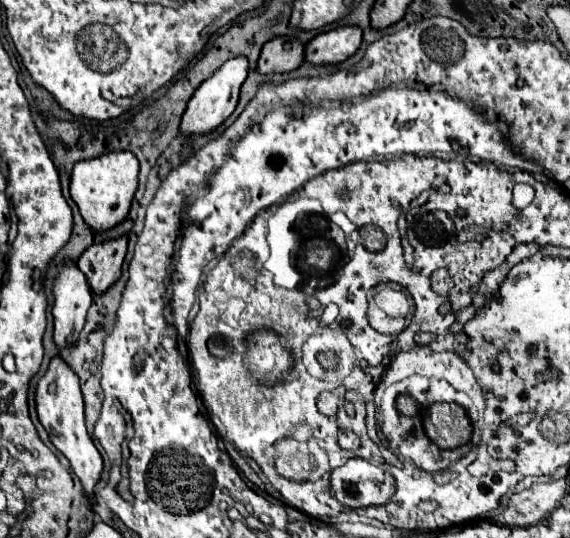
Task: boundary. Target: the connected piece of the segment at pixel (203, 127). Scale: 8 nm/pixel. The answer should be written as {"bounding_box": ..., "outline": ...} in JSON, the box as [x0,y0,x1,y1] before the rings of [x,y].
{"bounding_box":[181,58,247,136],"outline":[[[231,58],[229,62],[225,62],[219,72],[215,72],[209,80],[205,80],[193,94],[193,98],[187,104],[187,110],[181,118],[181,134],[185,136],[201,136],[207,134],[211,130],[215,130],[219,124],[223,124],[223,120],[235,110],[237,100],[239,100],[239,88],[243,84],[243,80],[247,78],[247,60],[245,58]]]}

